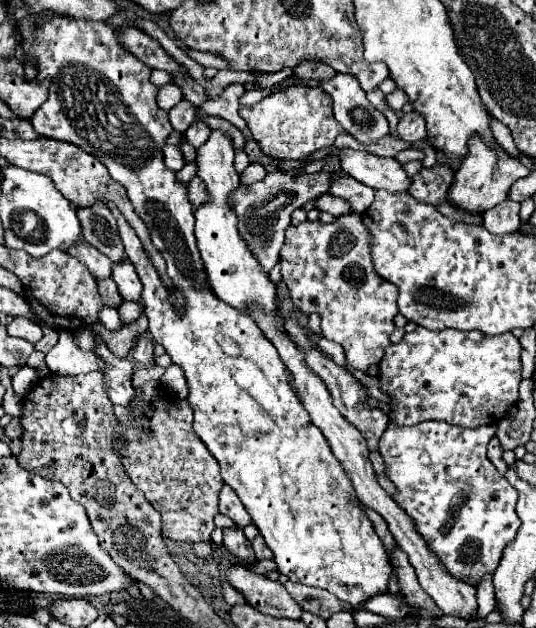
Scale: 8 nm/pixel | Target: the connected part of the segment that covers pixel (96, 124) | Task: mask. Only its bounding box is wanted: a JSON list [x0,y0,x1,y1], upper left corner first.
[19,16,393,612]

